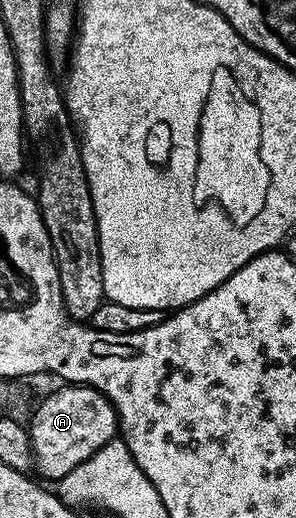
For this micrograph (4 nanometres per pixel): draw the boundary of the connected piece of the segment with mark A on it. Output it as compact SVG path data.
M64 384L59 388L41 400L40 407L32 414L32 422L27 423L34 470L41 474L41 479L58 480L66 476L66 472L78 468L82 460L118 434L116 410L102 391L87 384Z

